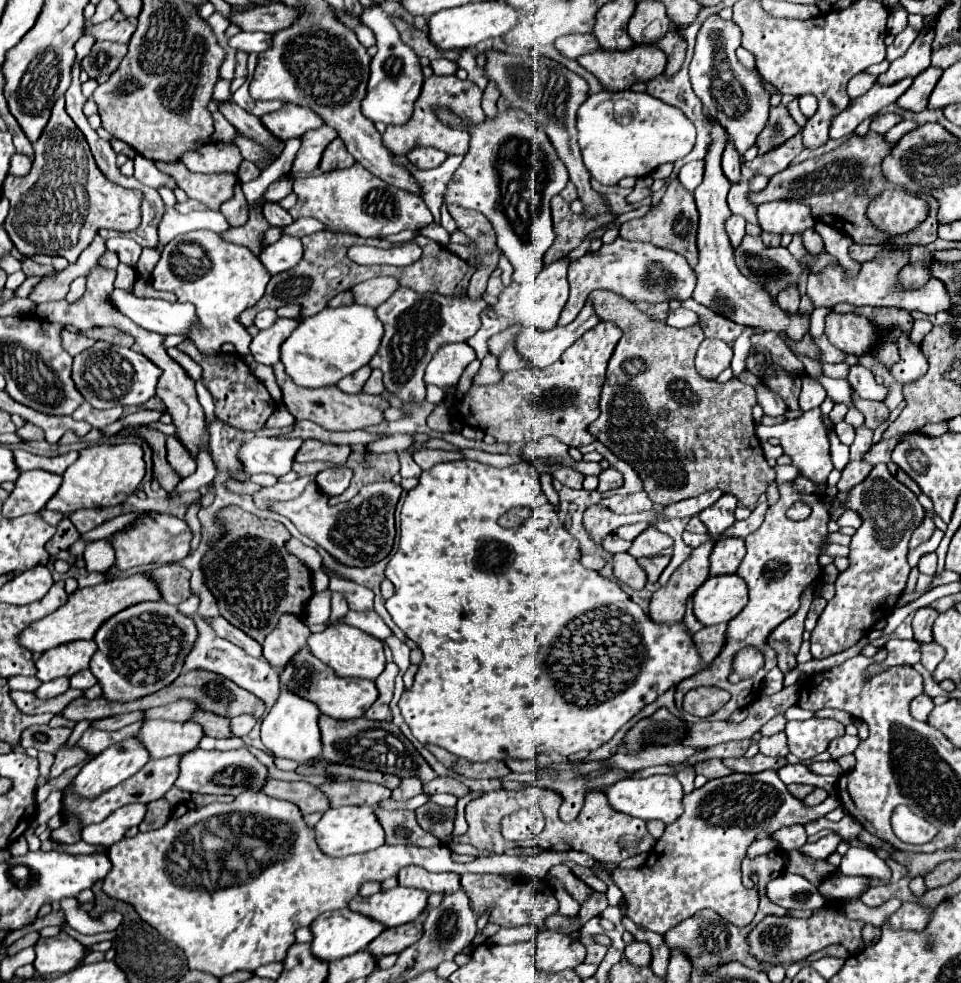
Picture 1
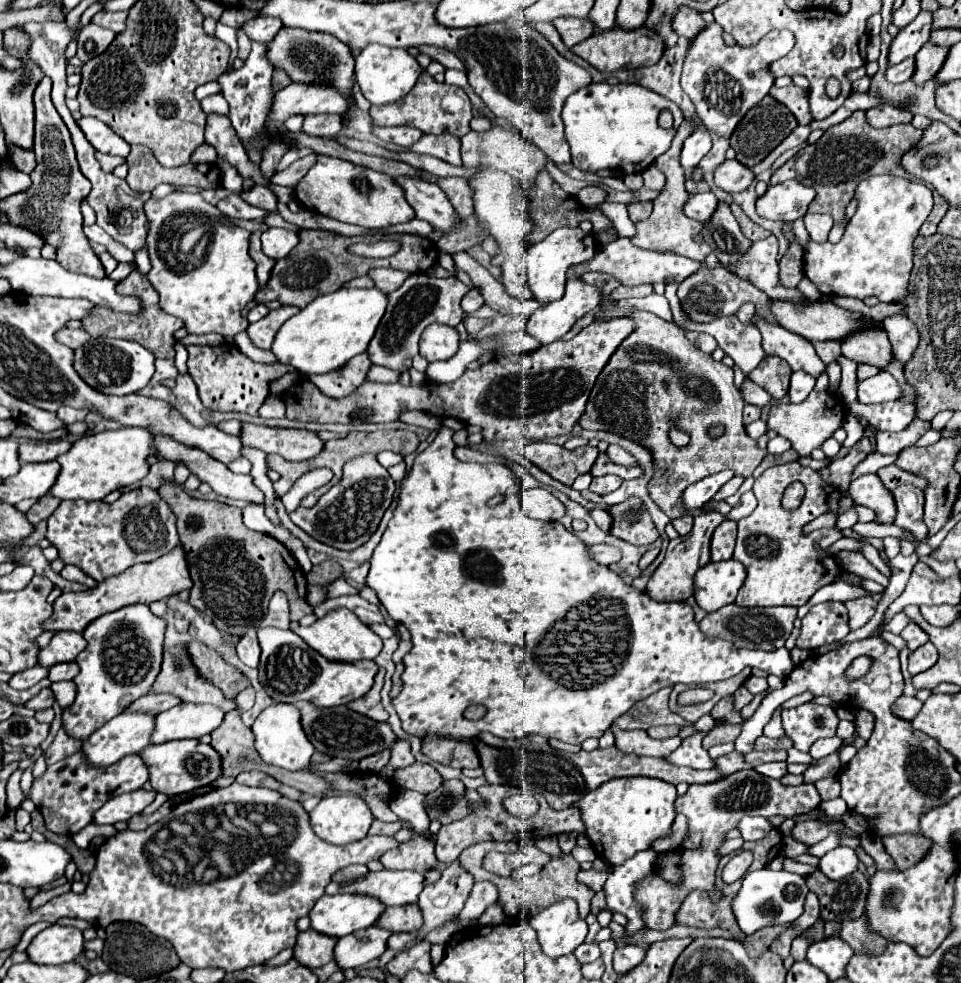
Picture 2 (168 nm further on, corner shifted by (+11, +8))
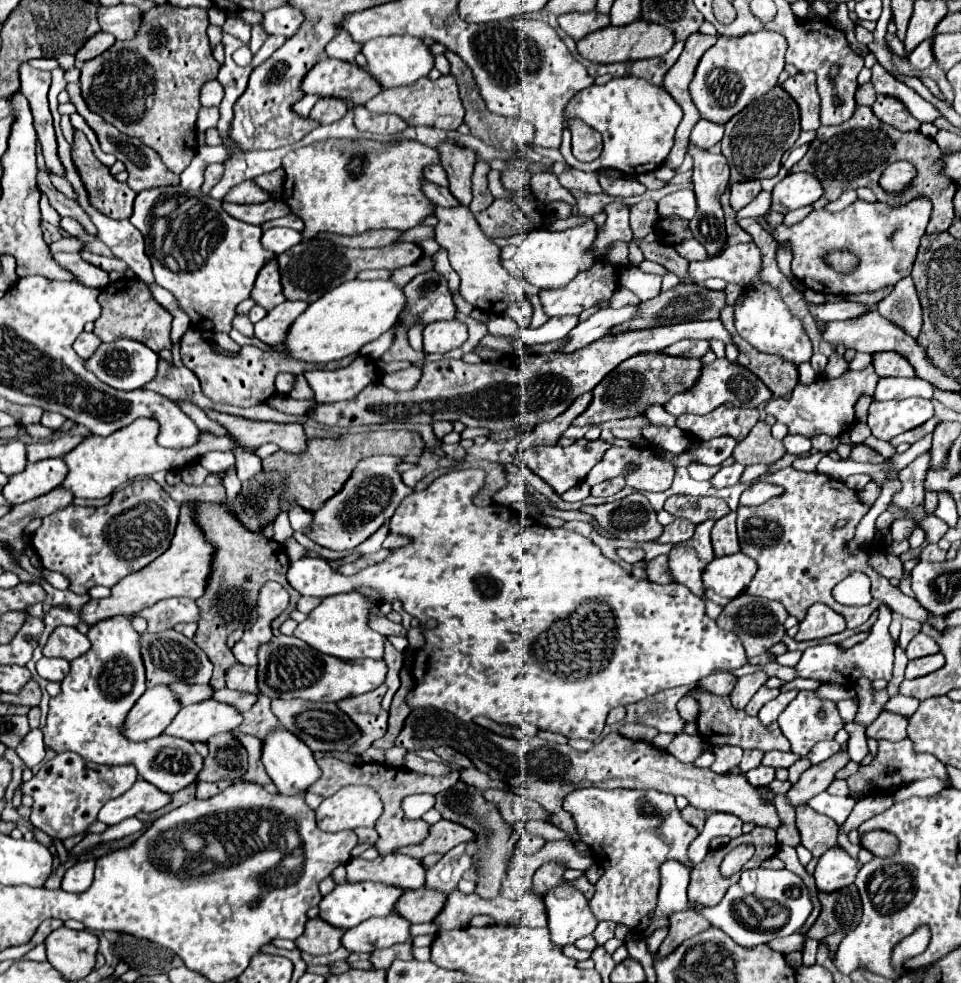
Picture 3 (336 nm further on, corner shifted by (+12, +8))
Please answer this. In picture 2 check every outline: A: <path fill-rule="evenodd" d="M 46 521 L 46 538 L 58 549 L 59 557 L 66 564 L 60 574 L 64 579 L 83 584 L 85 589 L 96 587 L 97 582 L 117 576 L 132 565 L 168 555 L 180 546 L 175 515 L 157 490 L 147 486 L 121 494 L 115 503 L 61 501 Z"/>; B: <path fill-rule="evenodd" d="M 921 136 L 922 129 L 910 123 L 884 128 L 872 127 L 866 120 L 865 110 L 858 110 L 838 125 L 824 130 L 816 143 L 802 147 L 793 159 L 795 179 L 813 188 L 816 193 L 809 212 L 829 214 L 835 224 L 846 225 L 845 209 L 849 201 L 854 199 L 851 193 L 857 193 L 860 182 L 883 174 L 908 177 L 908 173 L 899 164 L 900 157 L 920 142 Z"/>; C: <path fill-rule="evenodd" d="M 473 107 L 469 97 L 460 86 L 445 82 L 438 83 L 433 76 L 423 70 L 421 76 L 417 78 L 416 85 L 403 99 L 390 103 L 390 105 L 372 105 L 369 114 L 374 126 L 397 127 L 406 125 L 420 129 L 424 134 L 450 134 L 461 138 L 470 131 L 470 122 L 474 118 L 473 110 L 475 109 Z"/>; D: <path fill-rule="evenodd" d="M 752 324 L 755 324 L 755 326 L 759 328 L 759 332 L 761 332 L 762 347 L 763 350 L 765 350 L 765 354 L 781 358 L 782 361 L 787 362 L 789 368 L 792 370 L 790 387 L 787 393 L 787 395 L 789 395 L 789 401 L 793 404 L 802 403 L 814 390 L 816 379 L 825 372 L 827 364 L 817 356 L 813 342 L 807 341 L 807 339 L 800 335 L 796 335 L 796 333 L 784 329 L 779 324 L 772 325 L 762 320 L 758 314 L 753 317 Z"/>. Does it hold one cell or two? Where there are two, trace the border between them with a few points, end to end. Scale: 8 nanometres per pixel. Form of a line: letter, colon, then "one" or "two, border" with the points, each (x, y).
A: two, border (66, 564), (70, 563), (80, 566), (98, 581)
B: one
C: one
D: two, border (792, 372), (799, 369), (804, 370), (815, 379)

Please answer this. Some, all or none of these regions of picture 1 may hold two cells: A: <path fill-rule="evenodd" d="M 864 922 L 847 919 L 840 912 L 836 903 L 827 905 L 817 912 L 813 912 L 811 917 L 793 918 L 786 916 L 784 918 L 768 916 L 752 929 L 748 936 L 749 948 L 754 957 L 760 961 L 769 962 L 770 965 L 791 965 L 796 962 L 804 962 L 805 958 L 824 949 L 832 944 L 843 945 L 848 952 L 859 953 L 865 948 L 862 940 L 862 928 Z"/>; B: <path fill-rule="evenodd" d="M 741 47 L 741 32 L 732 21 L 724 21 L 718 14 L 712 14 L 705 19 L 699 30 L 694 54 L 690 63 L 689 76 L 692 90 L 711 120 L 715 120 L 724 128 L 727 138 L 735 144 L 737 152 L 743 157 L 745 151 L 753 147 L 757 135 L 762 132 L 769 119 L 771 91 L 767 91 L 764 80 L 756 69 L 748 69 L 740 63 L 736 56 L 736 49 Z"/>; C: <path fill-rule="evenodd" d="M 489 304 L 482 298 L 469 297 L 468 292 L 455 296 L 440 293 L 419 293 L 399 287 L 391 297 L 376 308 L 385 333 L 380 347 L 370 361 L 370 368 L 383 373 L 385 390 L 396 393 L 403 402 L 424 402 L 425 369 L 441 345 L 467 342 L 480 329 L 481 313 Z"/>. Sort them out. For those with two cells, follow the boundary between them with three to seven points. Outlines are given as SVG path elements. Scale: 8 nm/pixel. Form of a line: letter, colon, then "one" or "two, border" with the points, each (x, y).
A: one
B: one
C: one

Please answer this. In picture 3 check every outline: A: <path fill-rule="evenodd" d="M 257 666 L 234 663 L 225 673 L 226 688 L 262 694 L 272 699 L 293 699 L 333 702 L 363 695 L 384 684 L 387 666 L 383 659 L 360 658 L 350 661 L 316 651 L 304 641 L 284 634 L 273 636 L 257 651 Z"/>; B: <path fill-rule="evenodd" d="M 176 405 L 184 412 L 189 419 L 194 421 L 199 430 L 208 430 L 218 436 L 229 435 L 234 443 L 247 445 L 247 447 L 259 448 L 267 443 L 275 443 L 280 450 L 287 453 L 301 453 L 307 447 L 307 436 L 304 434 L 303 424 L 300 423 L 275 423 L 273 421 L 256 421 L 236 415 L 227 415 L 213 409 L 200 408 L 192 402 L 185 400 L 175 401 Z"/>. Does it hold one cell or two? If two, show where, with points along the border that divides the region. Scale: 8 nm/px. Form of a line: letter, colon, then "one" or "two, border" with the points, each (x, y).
A: two, border (257, 666), (256, 683), (259, 693)
B: two, border (203, 408), (202, 410), (210, 418), (221, 424), (228, 434)

